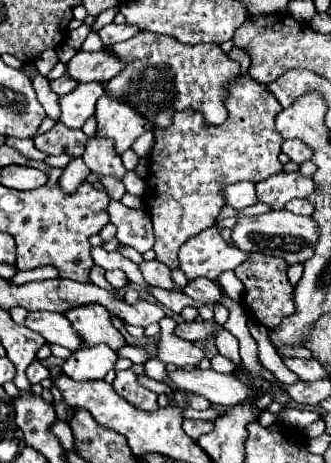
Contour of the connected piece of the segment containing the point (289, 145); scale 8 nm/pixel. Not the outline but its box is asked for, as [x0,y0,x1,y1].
[281,140,313,164]

